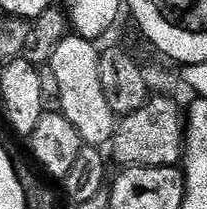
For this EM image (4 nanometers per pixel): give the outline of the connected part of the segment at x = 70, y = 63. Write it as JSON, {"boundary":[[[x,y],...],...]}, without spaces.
{"boundary":[[[68,35],[53,54],[55,77],[59,80],[60,91],[63,92],[62,112],[67,114],[80,138],[91,145],[99,145],[102,141],[110,142],[117,128],[117,116],[115,117],[114,111],[111,110],[111,103],[99,79],[99,69],[95,66],[99,61],[99,53],[95,47],[92,40]]]}

